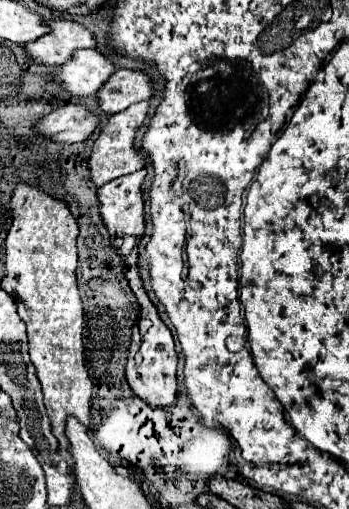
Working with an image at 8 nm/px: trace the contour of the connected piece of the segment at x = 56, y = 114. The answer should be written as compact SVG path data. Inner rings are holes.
M69 103L45 115L45 119L37 123L37 129L59 143L81 143L93 137L99 121L99 115L91 113L85 105Z

